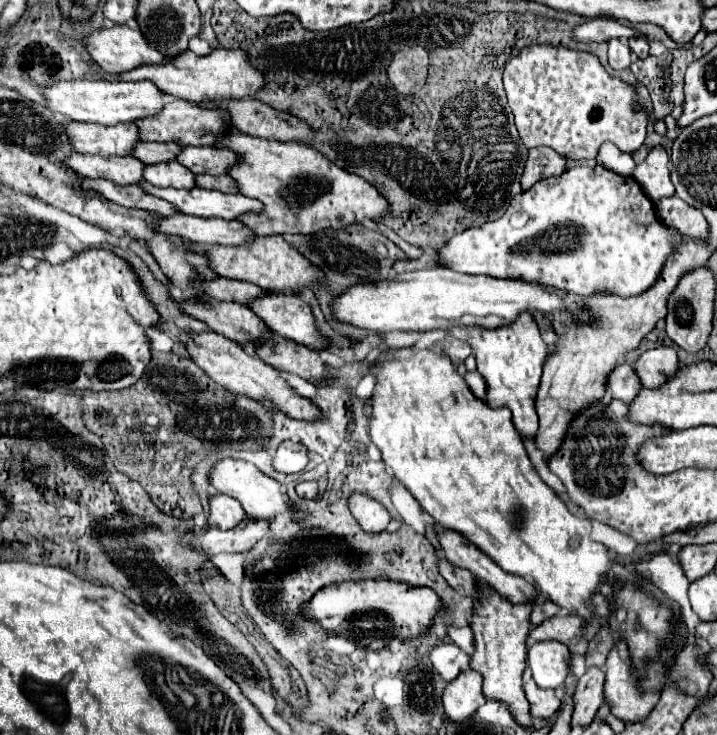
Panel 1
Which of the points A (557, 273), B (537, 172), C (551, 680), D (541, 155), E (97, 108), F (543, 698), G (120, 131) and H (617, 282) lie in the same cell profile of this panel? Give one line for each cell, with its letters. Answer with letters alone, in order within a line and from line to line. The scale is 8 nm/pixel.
A H
B D
C
E
F
G

